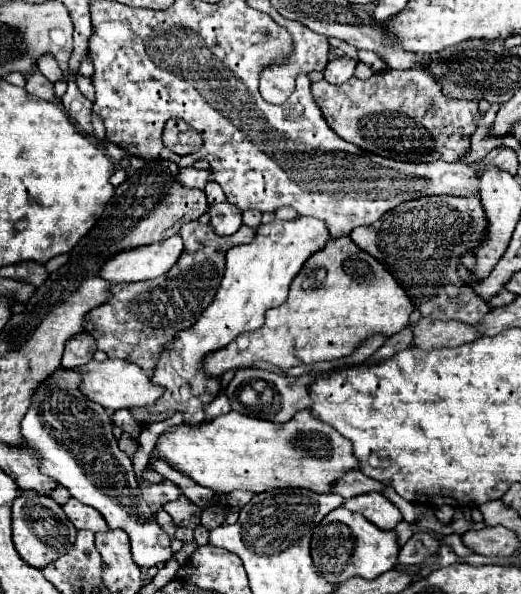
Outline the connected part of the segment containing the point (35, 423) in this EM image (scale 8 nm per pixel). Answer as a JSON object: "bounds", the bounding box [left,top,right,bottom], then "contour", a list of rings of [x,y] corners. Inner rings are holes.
{"bounds":[21,367,173,567],"contour":[[[59,367],[37,389],[37,393],[33,395],[33,403],[31,403],[27,415],[21,423],[21,433],[25,437],[23,447],[39,455],[41,471],[45,475],[53,477],[59,485],[67,487],[71,497],[75,497],[81,503],[97,509],[105,517],[105,521],[109,523],[111,529],[123,529],[129,535],[131,553],[133,553],[133,559],[139,567],[155,567],[159,561],[167,563],[173,557],[171,537],[159,527],[149,505],[143,501],[139,483],[137,483],[133,467],[131,467],[131,459],[117,447],[117,441],[111,433],[111,429],[113,429],[111,415],[107,415],[107,411],[101,405],[87,401],[79,391],[79,383],[81,383],[79,371],[69,371],[69,369]]]}

